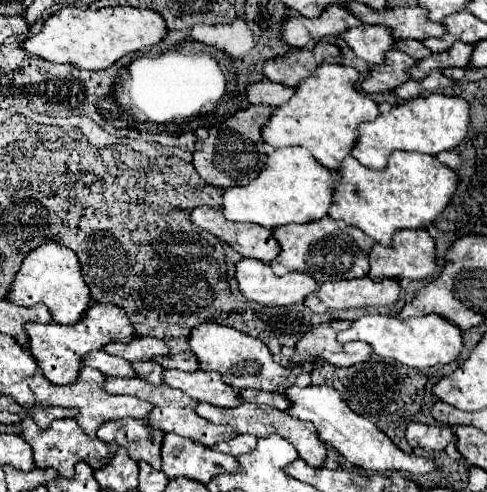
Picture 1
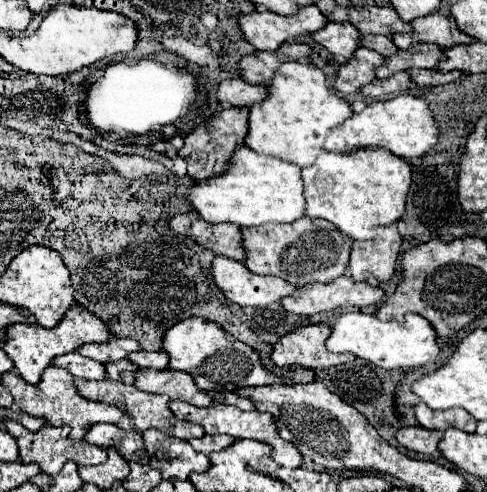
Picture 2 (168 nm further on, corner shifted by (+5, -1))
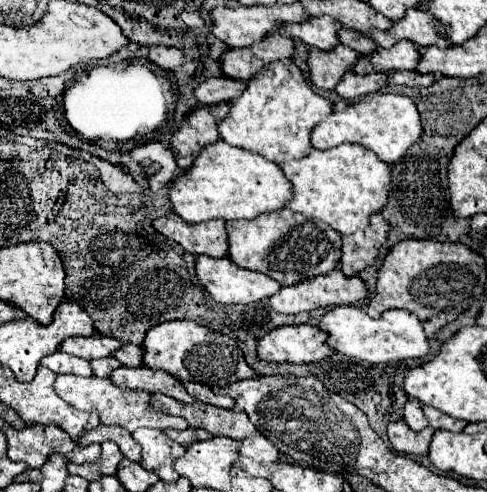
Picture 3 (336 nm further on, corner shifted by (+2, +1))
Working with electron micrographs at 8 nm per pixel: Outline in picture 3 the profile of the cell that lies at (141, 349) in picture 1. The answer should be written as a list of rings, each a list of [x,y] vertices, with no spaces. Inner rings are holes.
[[[91,335],[91,337],[75,337],[75,339],[67,339],[61,345],[61,351],[75,355],[75,357],[83,357],[87,361],[99,359],[99,357],[111,357],[117,349],[121,349],[123,343],[115,337],[107,337],[107,335]]]

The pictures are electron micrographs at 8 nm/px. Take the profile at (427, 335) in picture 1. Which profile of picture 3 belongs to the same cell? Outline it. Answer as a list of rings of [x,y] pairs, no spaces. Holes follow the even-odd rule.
[[[335,307],[325,313],[319,329],[329,333],[329,345],[335,351],[367,363],[397,363],[405,359],[419,359],[429,353],[429,341],[419,317],[403,309],[391,309],[385,311],[379,319],[371,319],[363,307]]]

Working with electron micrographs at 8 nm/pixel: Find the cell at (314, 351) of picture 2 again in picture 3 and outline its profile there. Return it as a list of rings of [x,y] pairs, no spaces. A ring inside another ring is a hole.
[[[313,325],[277,327],[257,345],[257,355],[275,363],[317,363],[333,353],[327,345],[327,333]]]

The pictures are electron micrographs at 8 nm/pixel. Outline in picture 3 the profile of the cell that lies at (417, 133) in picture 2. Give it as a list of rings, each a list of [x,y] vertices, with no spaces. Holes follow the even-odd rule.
[[[373,93],[365,99],[351,103],[343,111],[331,113],[323,123],[313,129],[311,143],[315,149],[331,149],[343,143],[361,143],[363,147],[375,151],[381,161],[399,161],[409,147],[413,147],[423,135],[423,125],[419,111],[411,97],[395,93]]]

